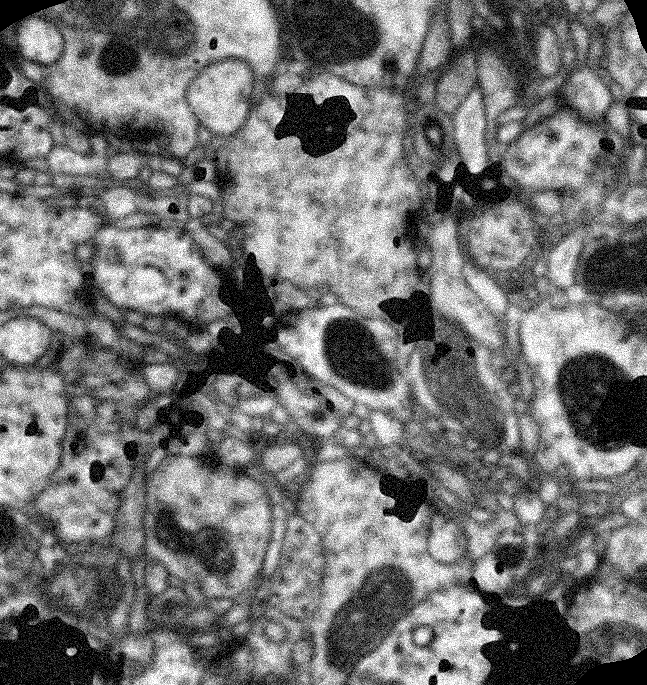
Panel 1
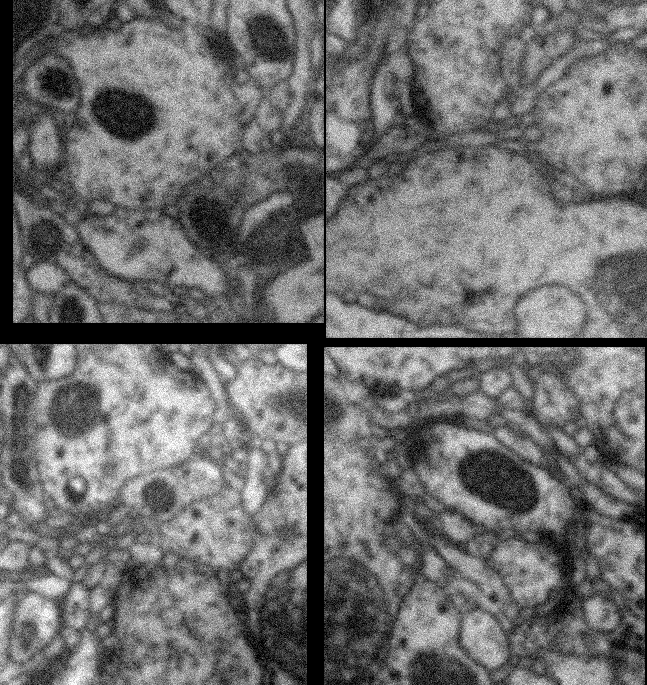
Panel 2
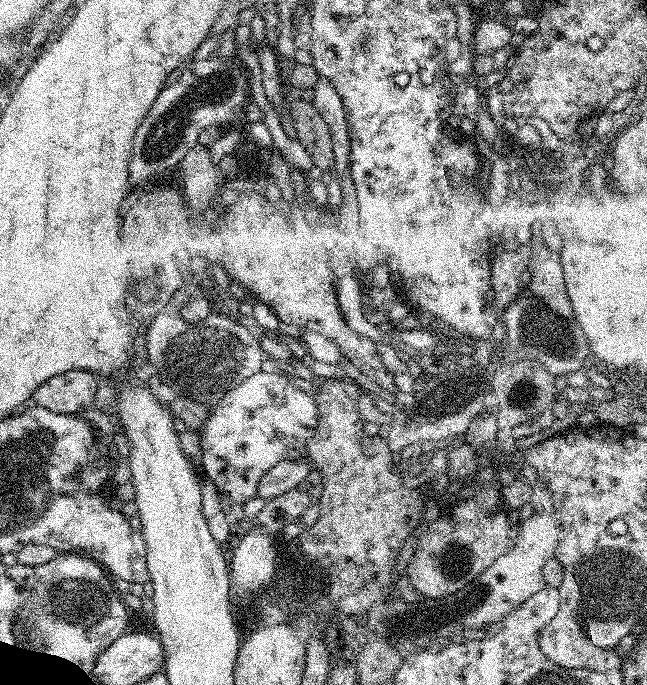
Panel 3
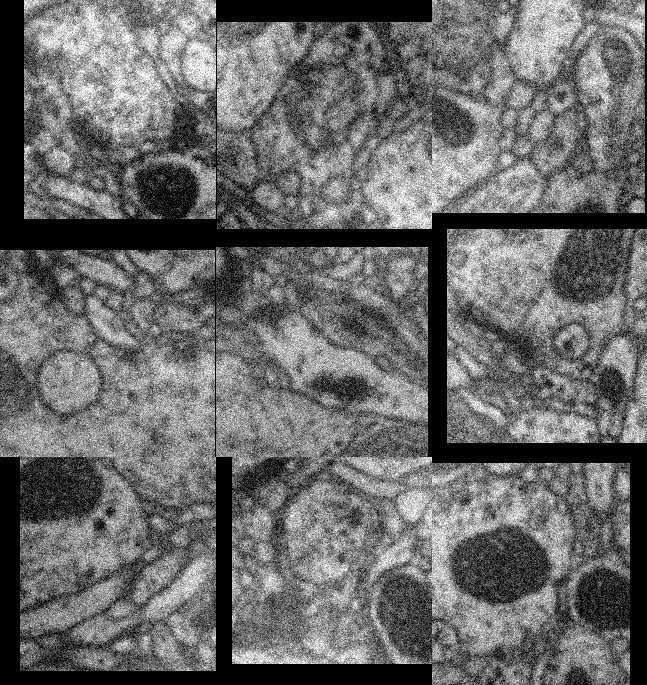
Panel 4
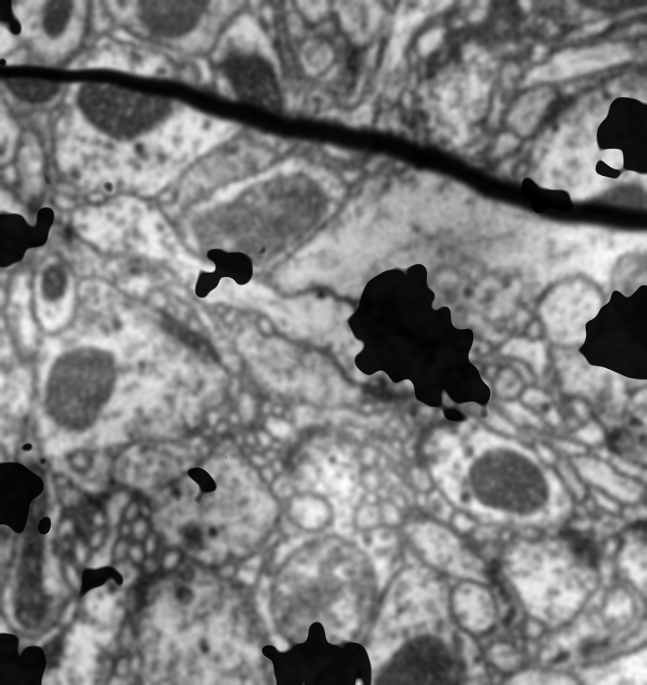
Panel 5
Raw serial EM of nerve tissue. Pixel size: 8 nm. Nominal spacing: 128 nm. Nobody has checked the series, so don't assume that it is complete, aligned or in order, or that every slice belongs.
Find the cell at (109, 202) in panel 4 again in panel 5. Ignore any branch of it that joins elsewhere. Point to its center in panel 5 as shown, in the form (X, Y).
(595, 472)

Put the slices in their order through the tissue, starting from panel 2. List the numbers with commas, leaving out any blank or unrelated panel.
2, 5, 4, 1, 3

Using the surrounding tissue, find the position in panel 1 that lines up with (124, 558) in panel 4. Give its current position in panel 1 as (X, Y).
(421, 41)

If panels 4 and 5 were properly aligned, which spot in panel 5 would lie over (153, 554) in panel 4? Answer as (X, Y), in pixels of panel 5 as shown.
(510, 143)

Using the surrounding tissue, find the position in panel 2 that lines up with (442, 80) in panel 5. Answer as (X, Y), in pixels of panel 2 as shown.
(440, 33)

